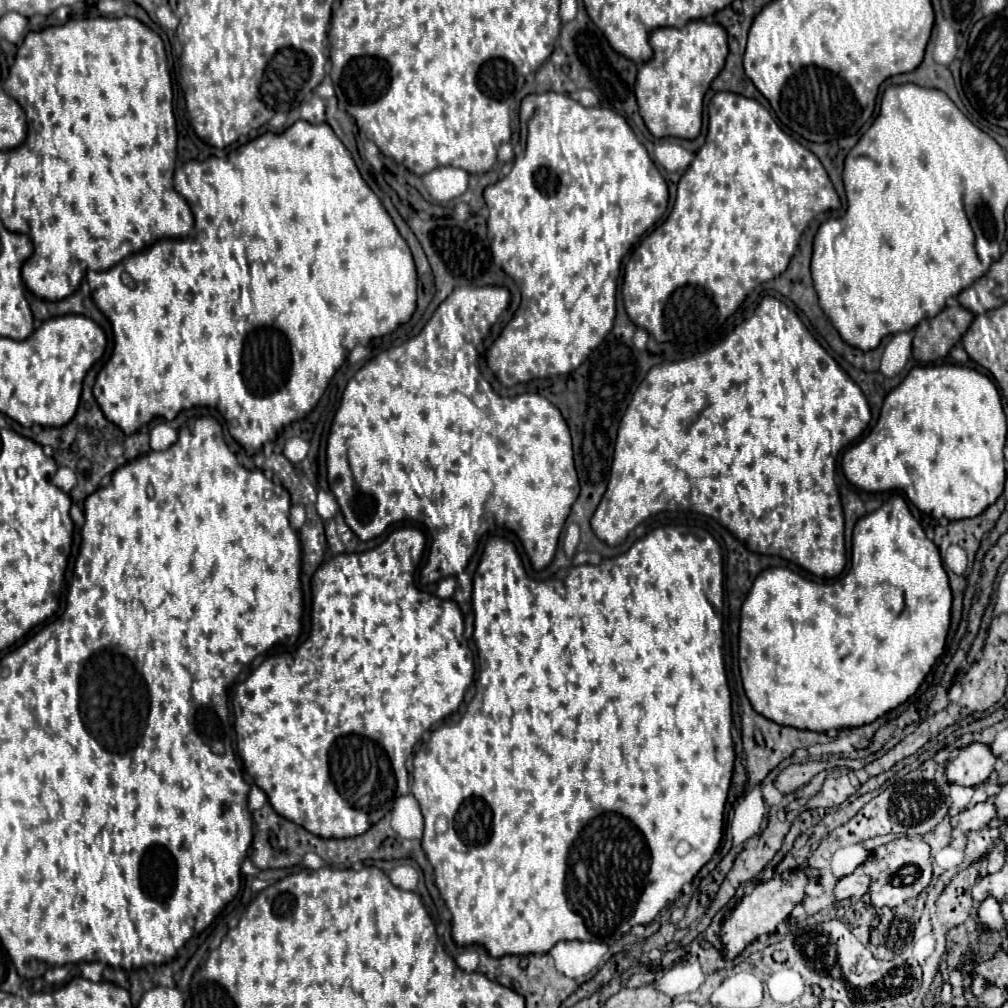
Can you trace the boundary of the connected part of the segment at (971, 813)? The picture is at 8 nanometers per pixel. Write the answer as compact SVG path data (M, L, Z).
M987 800L981 804L975 804L973 808L967 808L963 812L959 812L957 816L951 818L951 826L963 832L971 832L971 830L983 830L989 826L989 822L997 818L997 806Z

